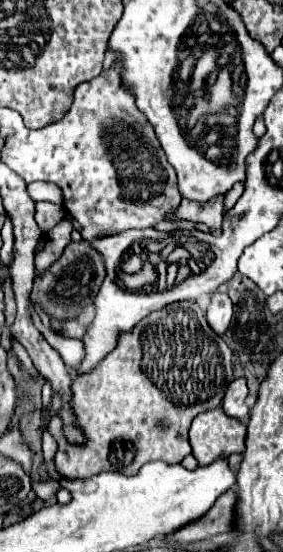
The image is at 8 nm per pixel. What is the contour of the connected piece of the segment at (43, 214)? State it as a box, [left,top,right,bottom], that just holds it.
[35,202,65,232]

